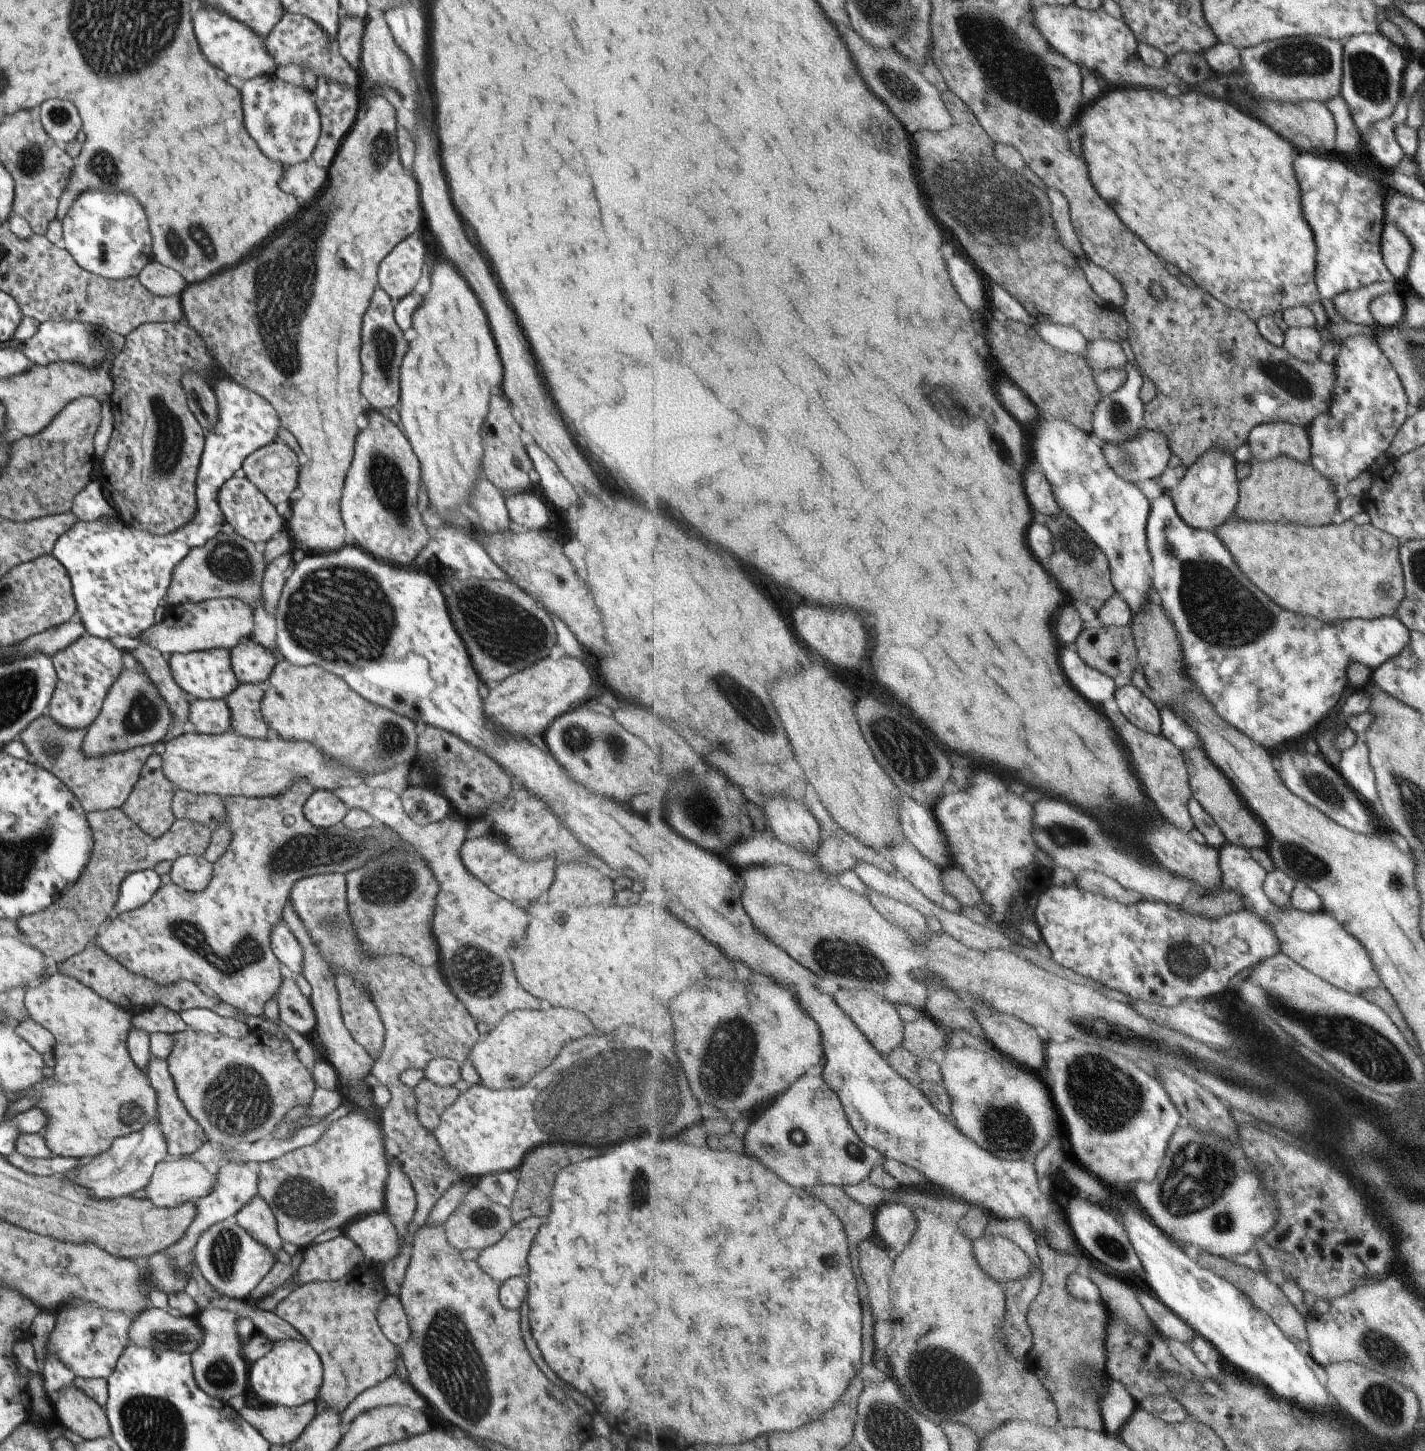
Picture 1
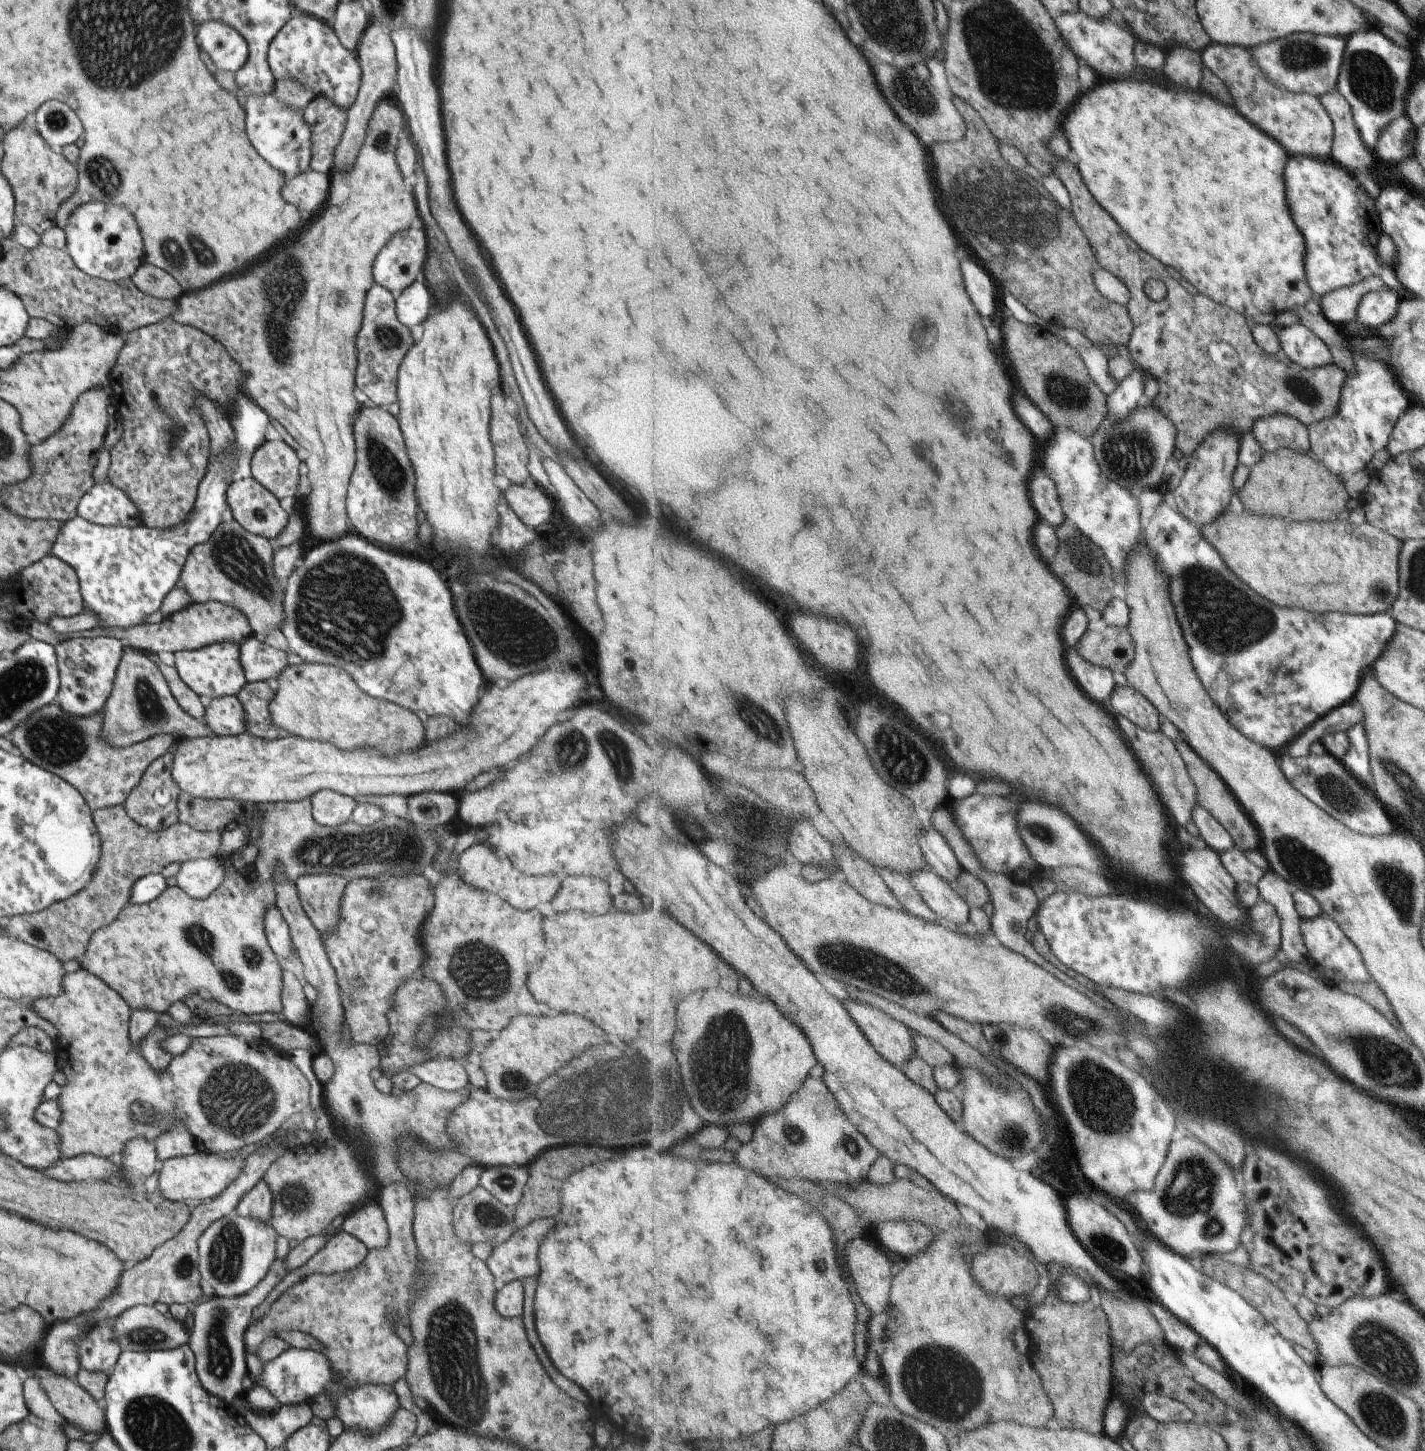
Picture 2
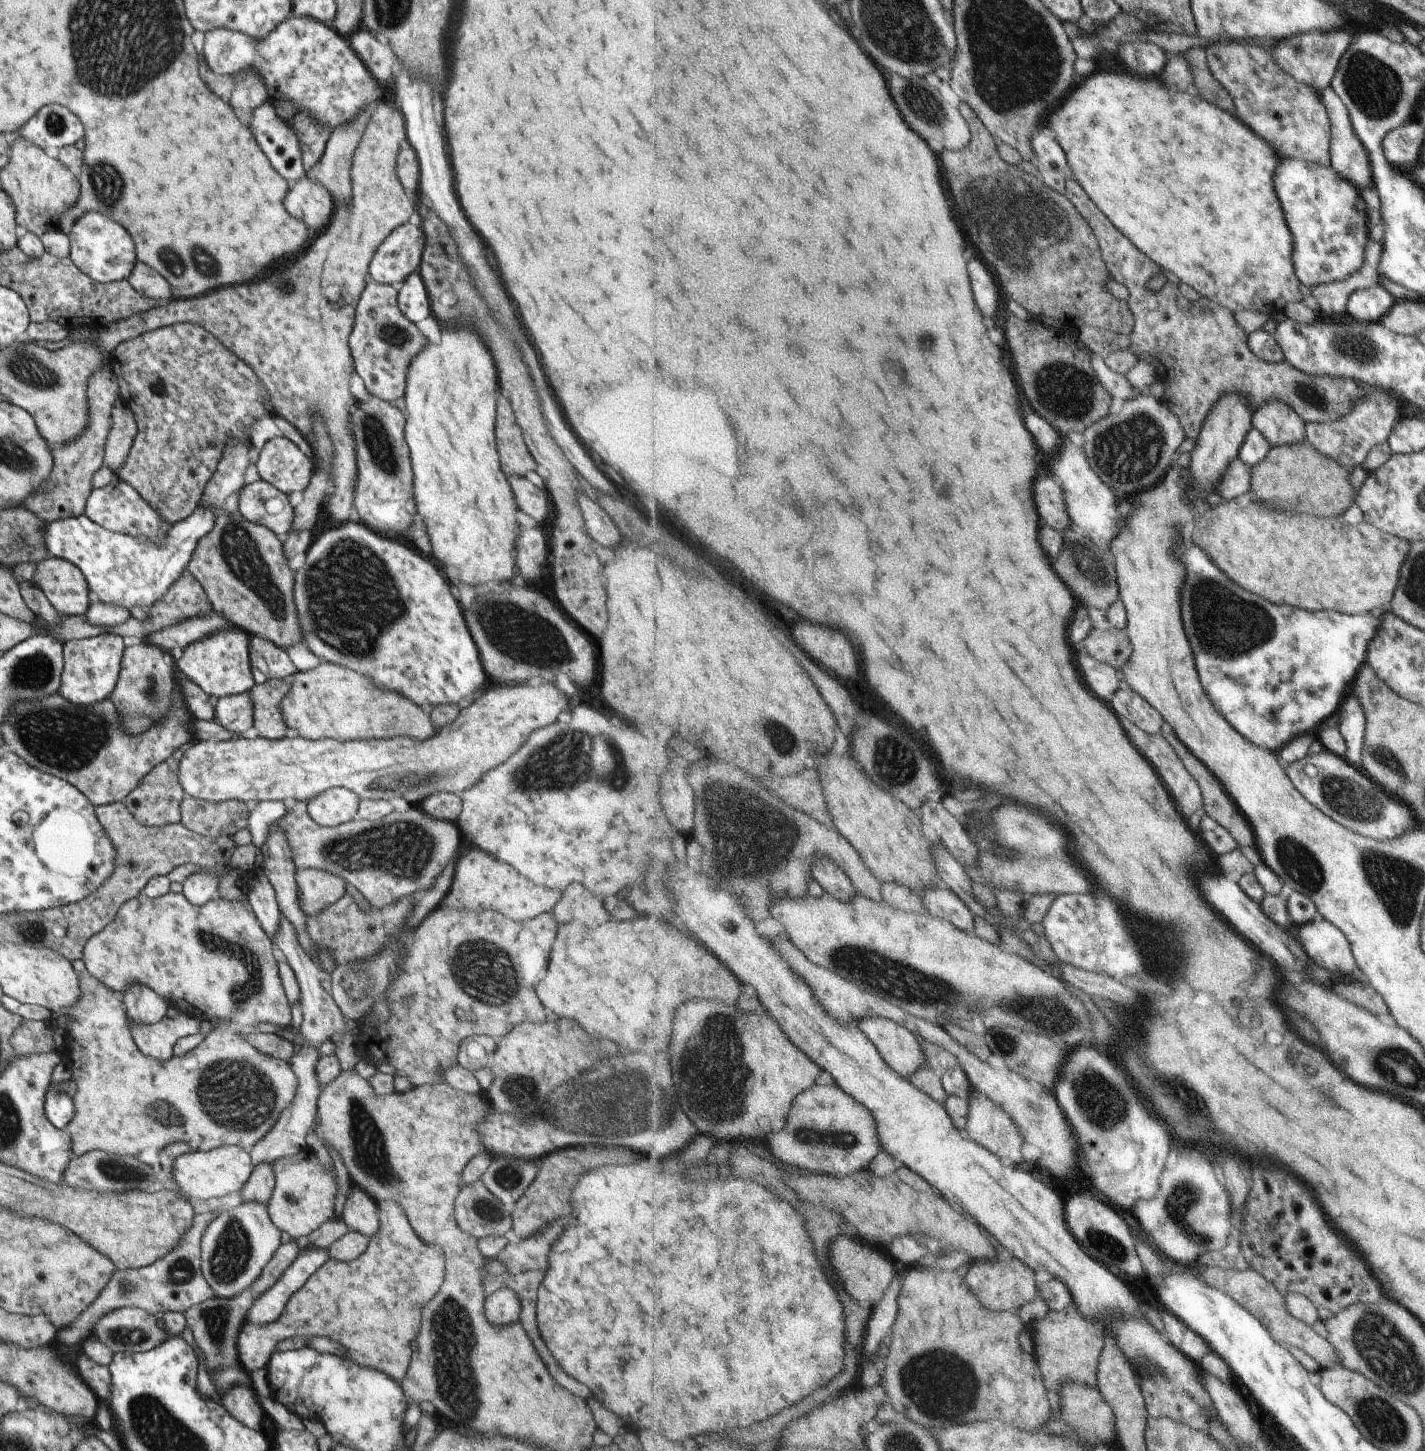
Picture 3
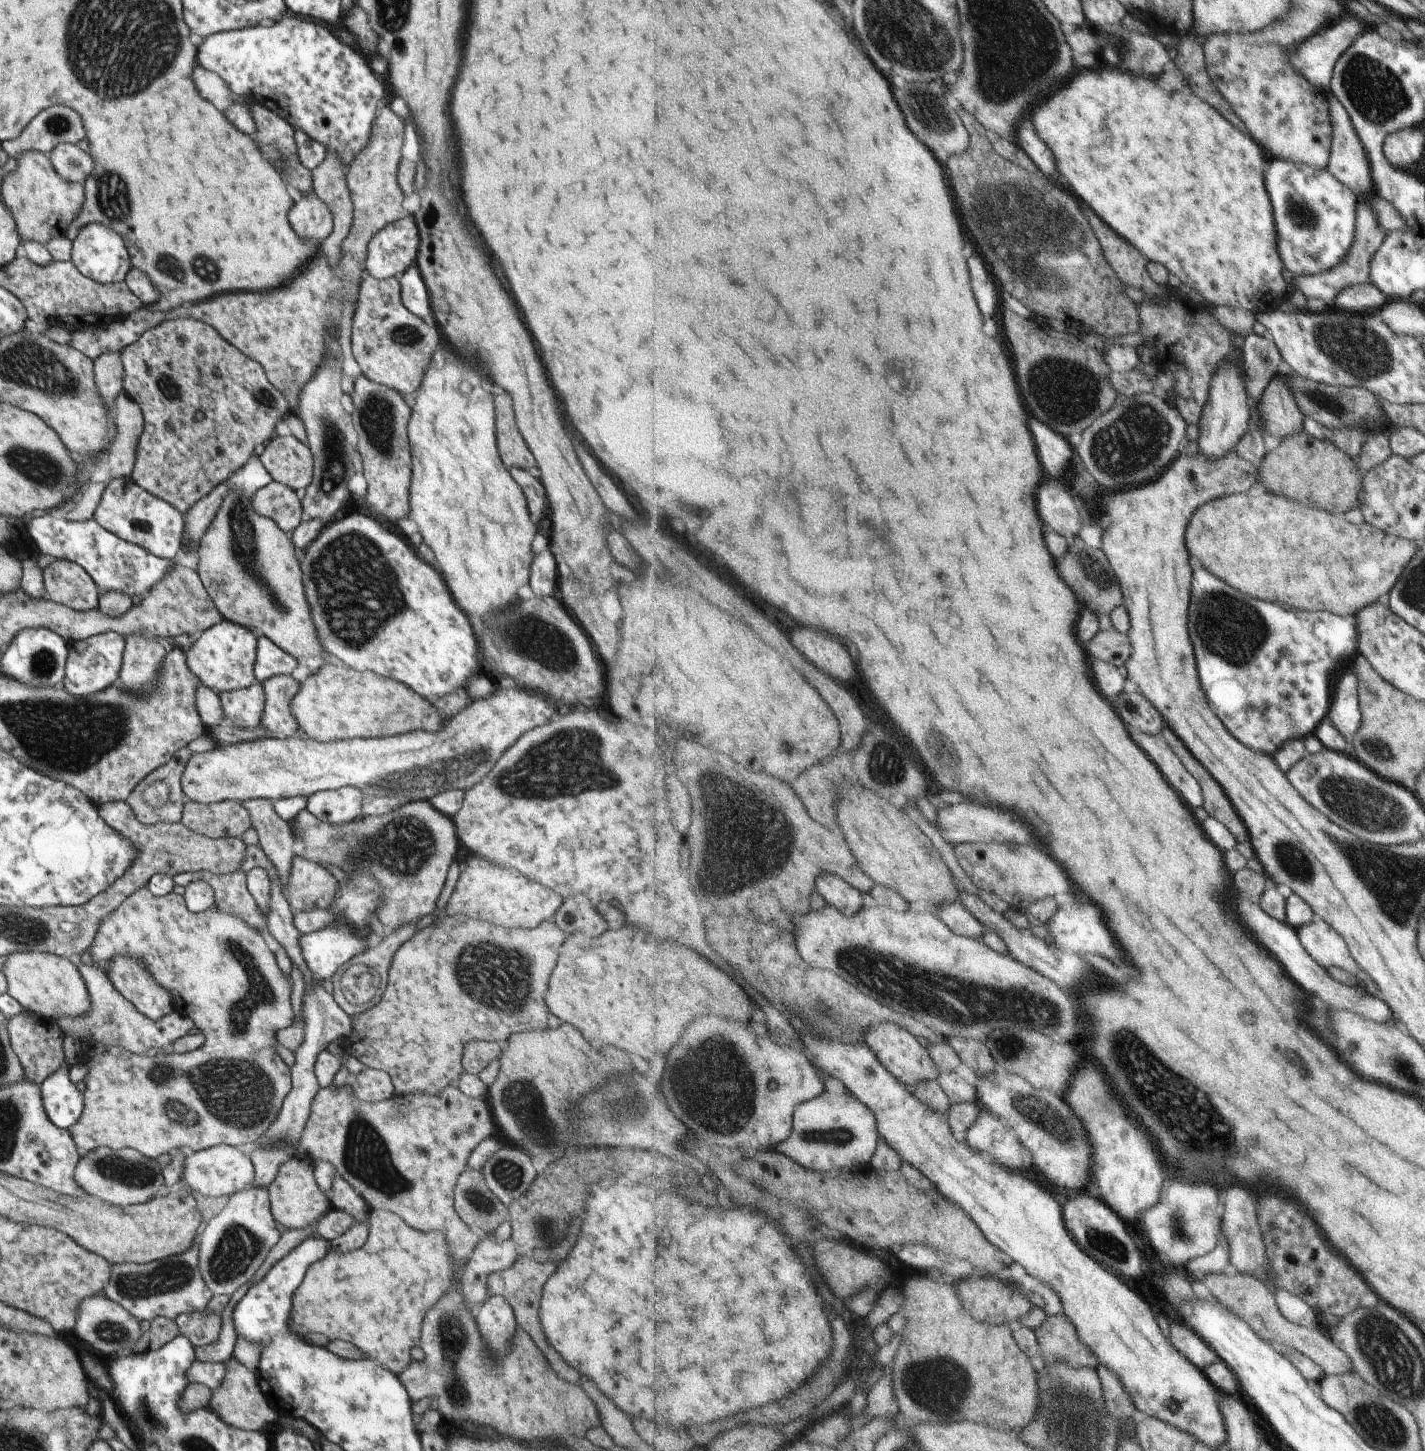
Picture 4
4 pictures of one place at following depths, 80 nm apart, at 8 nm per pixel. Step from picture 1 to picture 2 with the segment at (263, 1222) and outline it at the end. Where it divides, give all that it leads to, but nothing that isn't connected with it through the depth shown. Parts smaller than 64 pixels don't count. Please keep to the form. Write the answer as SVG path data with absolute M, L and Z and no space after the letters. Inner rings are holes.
M259 1179L241 1195L235 1212L239 1216L253 1217L267 1223L270 1219L271 1209L271 1189L263 1179Z

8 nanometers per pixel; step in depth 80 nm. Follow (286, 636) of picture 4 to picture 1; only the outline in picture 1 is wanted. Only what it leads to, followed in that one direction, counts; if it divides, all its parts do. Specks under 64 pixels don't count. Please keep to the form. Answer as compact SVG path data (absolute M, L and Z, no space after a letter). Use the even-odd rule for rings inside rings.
M220 530L213 538L210 538L203 546L193 547L179 561L172 570L171 582L165 596L165 606L177 606L179 603L197 603L207 599L237 599L246 604L251 610L259 604L262 606L261 583L266 560L259 545L242 537L238 532L231 530L223 532Z

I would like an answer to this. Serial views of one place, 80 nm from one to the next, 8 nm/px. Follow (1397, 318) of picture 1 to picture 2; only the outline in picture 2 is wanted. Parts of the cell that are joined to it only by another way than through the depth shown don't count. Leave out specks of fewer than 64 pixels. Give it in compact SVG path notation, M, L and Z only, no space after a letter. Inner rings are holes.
M1387 287L1363 296L1356 310L1356 321L1367 328L1378 328L1388 323L1397 310L1400 298Z

